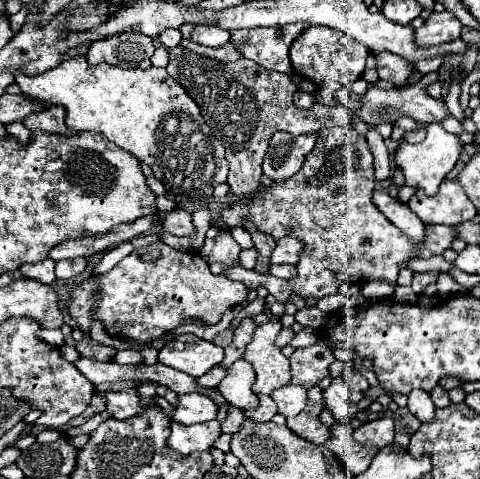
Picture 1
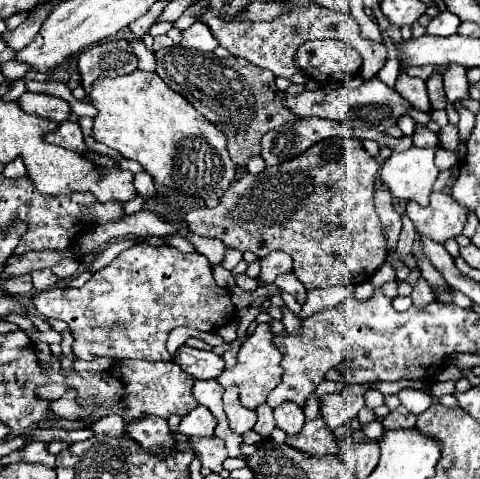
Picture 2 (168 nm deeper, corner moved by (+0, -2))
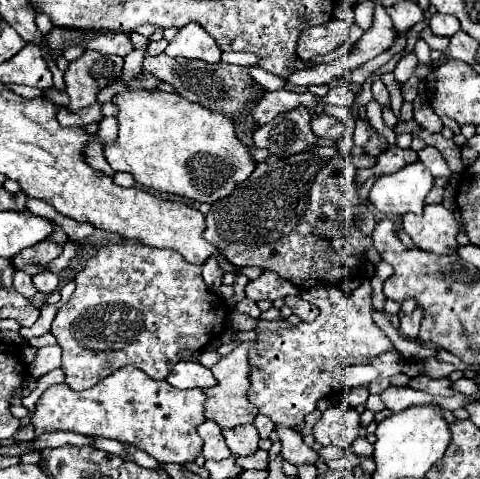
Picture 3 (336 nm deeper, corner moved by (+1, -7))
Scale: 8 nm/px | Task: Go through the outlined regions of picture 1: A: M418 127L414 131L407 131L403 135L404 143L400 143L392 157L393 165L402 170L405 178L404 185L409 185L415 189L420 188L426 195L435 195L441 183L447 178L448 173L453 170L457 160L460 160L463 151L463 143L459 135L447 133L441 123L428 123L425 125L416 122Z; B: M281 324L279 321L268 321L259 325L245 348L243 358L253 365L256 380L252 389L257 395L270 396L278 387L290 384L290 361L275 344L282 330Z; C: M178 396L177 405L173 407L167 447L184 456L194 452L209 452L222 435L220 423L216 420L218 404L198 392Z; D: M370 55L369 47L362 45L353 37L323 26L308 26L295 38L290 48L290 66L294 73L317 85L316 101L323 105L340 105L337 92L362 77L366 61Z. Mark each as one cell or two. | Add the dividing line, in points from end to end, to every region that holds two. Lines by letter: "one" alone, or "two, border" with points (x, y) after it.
A: two, border (426, 125), (426, 134), (423, 140), (419, 142), (405, 142)
B: one
C: two, border (215, 420), (193, 424), (173, 421)
D: one

